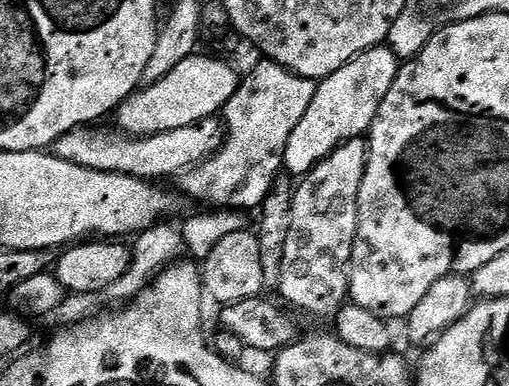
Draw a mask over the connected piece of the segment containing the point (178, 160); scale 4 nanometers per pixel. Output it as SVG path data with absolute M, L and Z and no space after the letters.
M220 118L201 119L198 123L183 125L183 129L171 129L167 133L155 133L154 135L142 135L134 137L124 133L113 131L100 131L100 126L86 125L77 127L73 131L68 131L66 135L59 136L51 146L51 154L59 157L63 161L71 161L80 167L86 167L92 171L110 171L120 175L130 175L136 179L147 179L150 181L165 181L168 175L180 176L191 167L210 159L221 150L222 143L225 142L225 129Z

